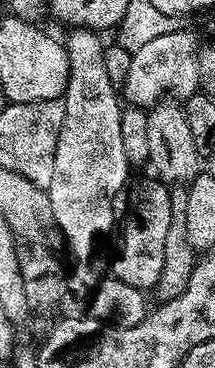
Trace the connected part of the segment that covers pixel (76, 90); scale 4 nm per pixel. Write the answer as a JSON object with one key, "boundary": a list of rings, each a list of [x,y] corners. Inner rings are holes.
{"boundary":[[[73,28],[68,31],[69,39],[63,45],[69,57],[69,83],[63,95],[65,104],[65,123],[57,141],[55,154],[55,176],[47,187],[49,210],[52,221],[57,221],[65,242],[69,245],[69,254],[77,261],[77,274],[85,282],[96,283],[102,277],[107,262],[101,259],[101,250],[105,241],[115,234],[113,221],[113,198],[125,186],[131,177],[129,157],[123,148],[123,128],[121,127],[122,99],[118,87],[111,84],[107,76],[107,67],[103,64],[106,43],[100,42],[94,31],[84,28]]]}

